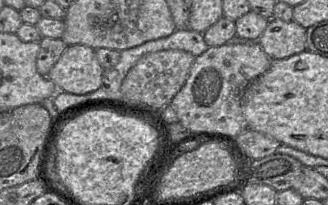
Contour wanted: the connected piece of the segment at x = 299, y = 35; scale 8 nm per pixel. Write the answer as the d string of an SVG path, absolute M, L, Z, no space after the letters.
M272 18L258 43L271 60L289 58L307 50L306 29L295 21Z

